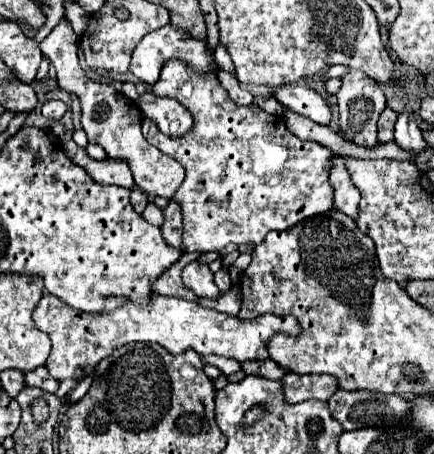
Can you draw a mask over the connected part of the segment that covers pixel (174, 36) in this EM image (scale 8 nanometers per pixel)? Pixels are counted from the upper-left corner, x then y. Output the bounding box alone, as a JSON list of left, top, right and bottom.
[131,26,215,84]

